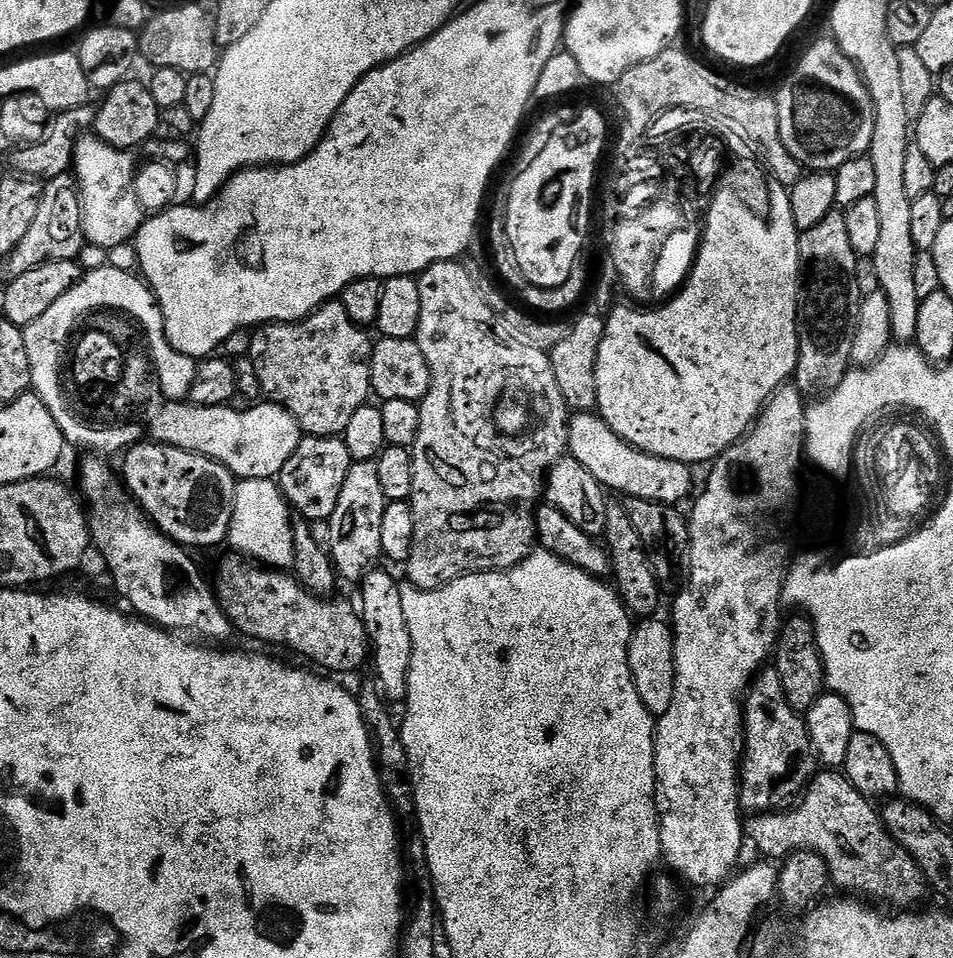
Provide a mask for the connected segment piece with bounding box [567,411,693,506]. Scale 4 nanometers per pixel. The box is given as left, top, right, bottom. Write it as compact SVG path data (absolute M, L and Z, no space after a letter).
M595 411L578 412L569 419L567 451L570 453L571 459L582 462L582 466L586 466L586 470L590 470L590 474L594 474L597 482L604 485L609 493L621 492L621 497L624 498L633 496L639 500L656 500L659 504L669 506L680 506L688 495L690 495L689 497L693 495L693 469L689 465L677 460L667 460L662 456L649 456L641 448L628 444L622 438L618 438L618 434L614 434L614 430L610 430L608 423Z

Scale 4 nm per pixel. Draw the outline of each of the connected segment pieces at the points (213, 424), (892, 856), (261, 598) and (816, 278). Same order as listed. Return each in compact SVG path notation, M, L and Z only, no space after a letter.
M104 320L104 328L108 328L108 332L112 332L128 352L132 352L128 372L122 377L122 388L141 408L139 411L146 421L147 435L155 443L169 444L172 448L210 458L226 466L237 481L279 477L282 466L286 466L290 454L294 454L302 439L300 427L285 408L271 402L256 402L245 412L239 412L236 406L198 406L184 400L167 400L152 367L144 364L144 356L136 356L136 352L140 352L140 344L132 340L132 328L128 328L124 320L116 320L116 324L108 324L108 320Z
M820 770L813 776L811 784L795 806L787 810L749 815L746 820L746 836L751 847L753 844L764 855L761 857L772 862L783 861L791 852L816 852L826 862L835 887L845 888L848 891L845 893L859 894L869 901L881 900L884 904L893 904L896 910L908 910L916 906L912 904L918 903L924 895L929 895L930 888L918 862L914 862L912 855L888 833L876 807L873 801L850 783L843 771Z
M236 554L221 562L220 581L215 581L214 588L218 593L220 605L224 607L224 613L228 615L237 633L245 632L246 635L253 636L256 640L265 640L268 644L285 644L286 647L293 648L298 655L313 660L317 669L328 674L356 672L363 664L369 663L370 645L364 618L353 601L351 604L348 600L321 599L313 592L306 591L291 571L257 566Z
M834 210L818 226L800 232L802 322L796 325L800 353L794 383L805 397L816 398L834 391L853 367L854 321L862 299L855 282L857 259L856 251L850 246L843 211Z

